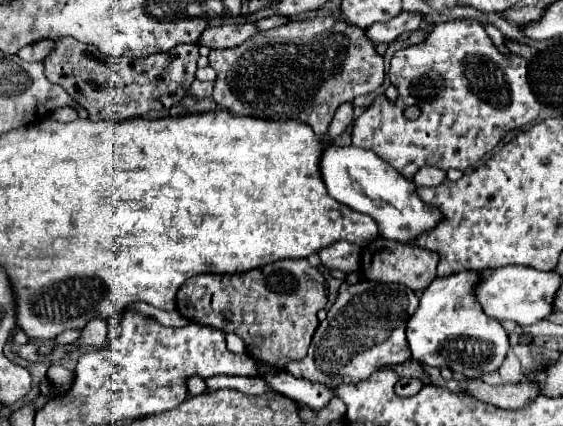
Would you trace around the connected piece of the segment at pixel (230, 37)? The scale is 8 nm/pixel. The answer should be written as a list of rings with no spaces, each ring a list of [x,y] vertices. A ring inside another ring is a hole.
[[[253,22],[247,24],[235,24],[235,26],[217,26],[217,28],[207,28],[201,34],[203,46],[209,48],[235,48],[241,46],[247,38],[257,34],[259,28]]]

